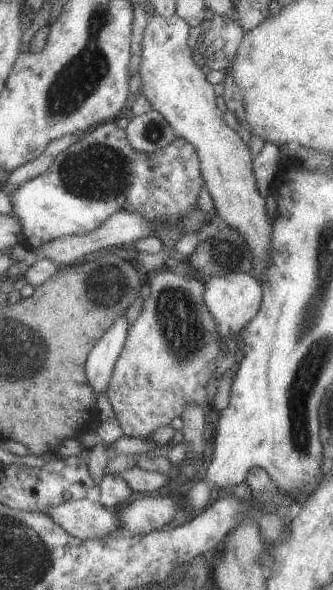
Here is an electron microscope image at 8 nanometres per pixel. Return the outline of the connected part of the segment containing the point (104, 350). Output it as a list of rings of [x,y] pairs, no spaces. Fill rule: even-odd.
[[[117,316],[115,322],[105,330],[105,334],[95,342],[93,350],[85,360],[85,374],[96,396],[101,393],[106,394],[105,390],[109,386],[113,365],[123,348],[127,329],[125,317]]]

